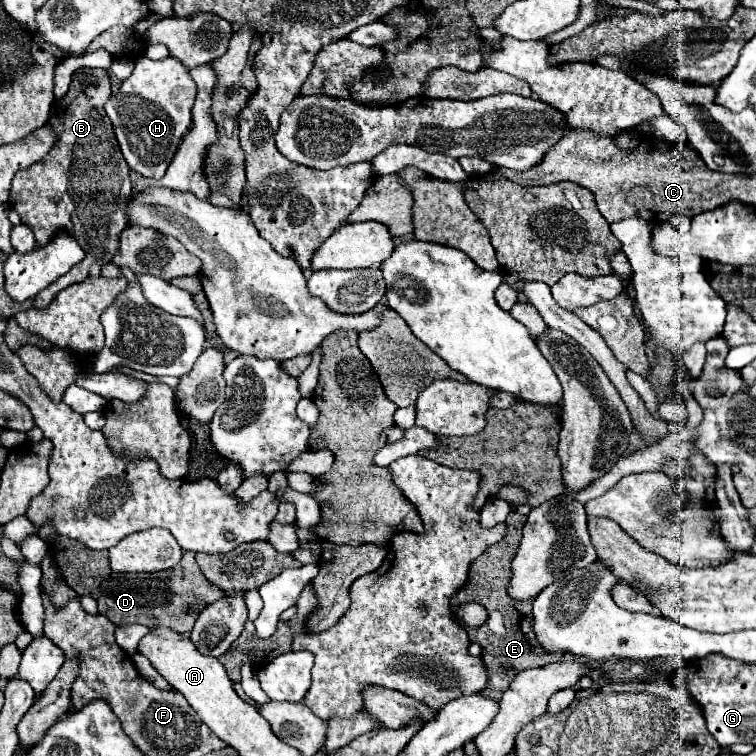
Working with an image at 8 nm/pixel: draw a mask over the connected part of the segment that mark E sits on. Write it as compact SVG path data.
M512 512L506 518L506 534L504 538L490 546L480 558L476 558L470 566L466 584L450 598L452 606L460 606L462 602L478 602L486 606L488 620L480 628L466 628L470 642L476 642L482 646L482 662L488 668L488 682L486 688L480 692L486 698L500 700L502 694L508 690L508 684L516 678L520 670L528 668L540 668L550 662L560 662L564 658L564 652L546 652L534 634L534 620L532 620L532 600L516 600L508 594L508 584L512 578L512 558L516 556L516 548L522 538L522 526L526 522L526 516Z

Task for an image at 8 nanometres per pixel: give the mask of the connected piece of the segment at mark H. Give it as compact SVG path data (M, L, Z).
M146 56L136 58L134 72L120 86L120 94L124 96L114 94L106 104L106 114L112 118L124 160L134 172L156 180L164 176L180 140L192 126L196 90L188 68L184 68L180 60L172 56L164 60L150 60Z

